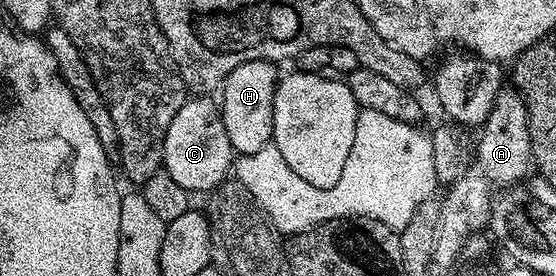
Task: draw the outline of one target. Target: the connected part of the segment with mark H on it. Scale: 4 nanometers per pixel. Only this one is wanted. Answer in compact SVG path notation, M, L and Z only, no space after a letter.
M271 61L239 63L239 67L235 67L235 71L231 71L222 83L219 106L234 154L254 153L272 142L275 91L279 80L277 69L278 66Z

